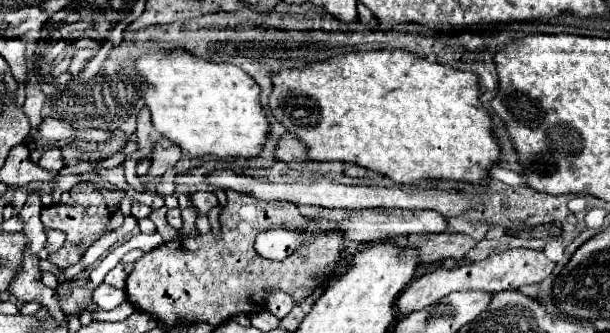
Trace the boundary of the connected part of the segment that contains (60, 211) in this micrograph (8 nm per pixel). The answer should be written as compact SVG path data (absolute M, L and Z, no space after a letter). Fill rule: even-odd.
M82 185L78 189L72 191L72 199L66 203L66 205L52 205L52 207L46 207L42 211L42 217L44 217L44 225L50 227L50 229L58 229L66 235L66 241L64 241L64 247L60 247L58 251L50 253L48 255L48 261L54 263L56 267L64 269L68 265L76 265L80 261L78 257L78 243L86 237L86 235L96 235L96 233L104 233L106 225L108 225L108 219L110 219L110 211L108 211L108 205L102 197L102 193L98 189L94 189L92 185Z

